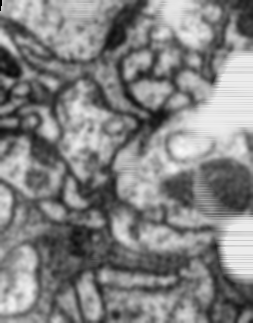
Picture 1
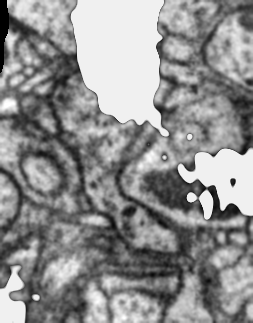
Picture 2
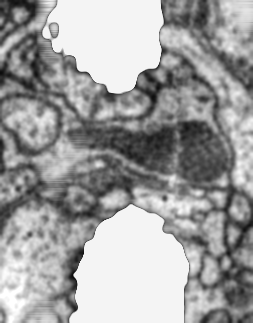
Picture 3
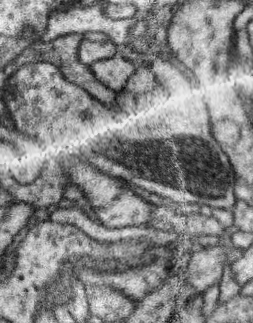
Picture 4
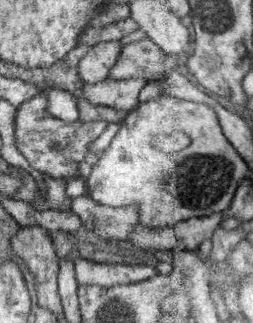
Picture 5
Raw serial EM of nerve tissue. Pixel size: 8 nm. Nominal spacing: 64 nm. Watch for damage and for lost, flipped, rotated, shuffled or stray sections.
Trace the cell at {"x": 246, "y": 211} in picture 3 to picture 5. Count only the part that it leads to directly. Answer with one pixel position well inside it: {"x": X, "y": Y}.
{"x": 244, "y": 207}

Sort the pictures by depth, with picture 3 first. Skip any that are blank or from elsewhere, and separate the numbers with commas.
3, 4, 2, 1, 5

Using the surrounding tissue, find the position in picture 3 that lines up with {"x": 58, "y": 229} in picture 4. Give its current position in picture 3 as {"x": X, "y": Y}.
{"x": 58, "y": 206}

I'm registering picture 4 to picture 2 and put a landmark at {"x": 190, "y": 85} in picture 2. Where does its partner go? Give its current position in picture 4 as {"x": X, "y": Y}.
{"x": 147, "y": 70}

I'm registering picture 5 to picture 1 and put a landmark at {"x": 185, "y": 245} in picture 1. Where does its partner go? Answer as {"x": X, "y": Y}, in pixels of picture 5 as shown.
{"x": 163, "y": 241}

